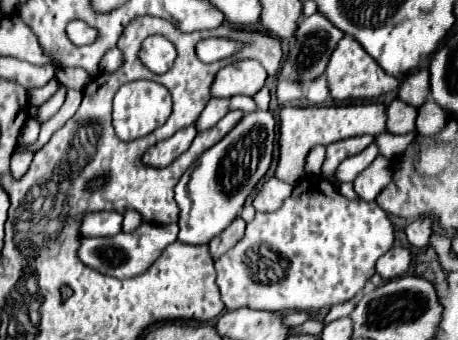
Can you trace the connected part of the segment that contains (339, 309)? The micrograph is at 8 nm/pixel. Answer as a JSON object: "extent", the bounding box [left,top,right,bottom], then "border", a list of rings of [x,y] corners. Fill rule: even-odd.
{"extent":[325,298,357,324],"border":[[[357,298],[347,300],[345,304],[335,304],[335,306],[329,310],[329,314],[325,316],[325,324],[329,324],[331,320],[337,320],[337,318],[341,318],[341,316],[349,316],[355,306],[357,306]]]}

